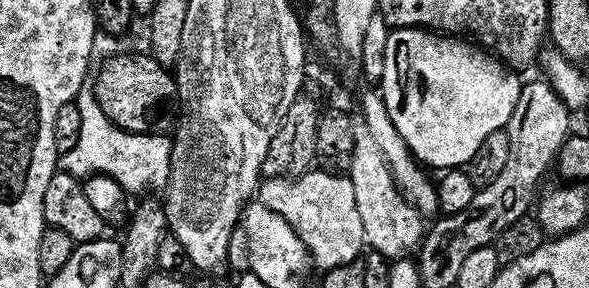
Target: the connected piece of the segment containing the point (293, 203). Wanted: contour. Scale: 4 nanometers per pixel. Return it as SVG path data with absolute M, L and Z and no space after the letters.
M312 170L290 182L264 179L257 193L257 200L291 223L293 230L311 252L316 269L341 268L346 264L356 263L364 255L367 235L361 226L353 182L346 175Z

